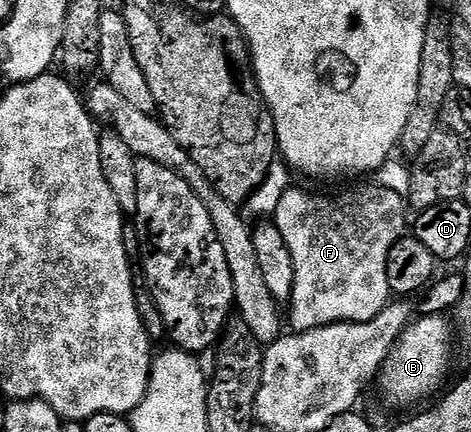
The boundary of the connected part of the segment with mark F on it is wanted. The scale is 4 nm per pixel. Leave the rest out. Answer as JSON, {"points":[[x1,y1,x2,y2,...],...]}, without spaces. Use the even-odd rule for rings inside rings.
{"points":[[361,185,341,193,337,201,333,197,320,197,305,189,290,187,279,199,275,224,283,233,294,263,293,295,287,302,287,321,299,333,319,327,338,325,344,321,363,323,375,319,391,300,387,283,387,255,400,237,406,236,405,209,407,201,393,189,381,185]]}

